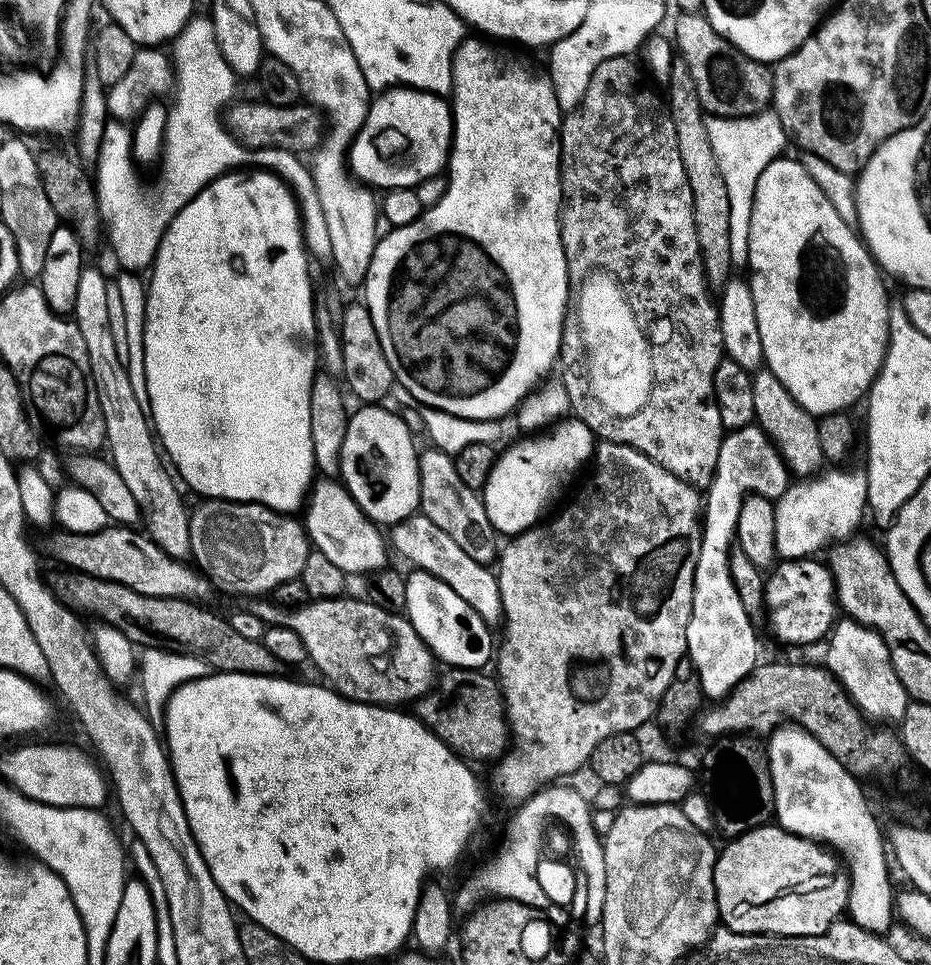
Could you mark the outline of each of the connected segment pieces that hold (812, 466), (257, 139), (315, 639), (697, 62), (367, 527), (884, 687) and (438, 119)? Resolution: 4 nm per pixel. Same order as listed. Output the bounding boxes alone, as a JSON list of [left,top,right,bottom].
[[752,366,825,478],[226,100,326,154],[252,598,438,706],[670,12,772,116],[302,478,390,574],[825,617,910,724],[347,88,452,190]]

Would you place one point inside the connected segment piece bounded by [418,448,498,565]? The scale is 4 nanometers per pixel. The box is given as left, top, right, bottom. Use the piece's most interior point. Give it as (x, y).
(451, 504)

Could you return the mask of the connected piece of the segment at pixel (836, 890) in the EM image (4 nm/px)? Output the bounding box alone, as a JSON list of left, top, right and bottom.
[714,822,848,936]

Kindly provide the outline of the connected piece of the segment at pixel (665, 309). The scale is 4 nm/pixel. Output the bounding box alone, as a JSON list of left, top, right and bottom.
[560,55,726,490]

